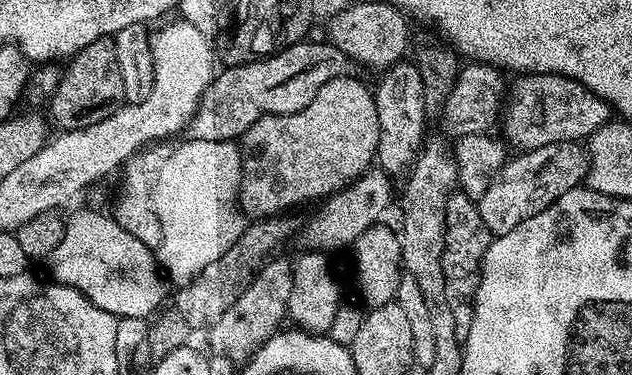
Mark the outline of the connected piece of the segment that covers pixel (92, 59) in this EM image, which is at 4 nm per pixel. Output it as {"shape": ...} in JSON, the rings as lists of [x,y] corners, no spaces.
{"shape":[[[114,37],[96,38],[96,42],[88,42],[79,52],[69,57],[68,63],[62,68],[62,77],[56,90],[50,95],[49,115],[62,130],[71,128],[87,128],[104,118],[108,118],[117,108],[121,108],[126,95],[124,94],[124,78],[120,78],[120,62],[116,58]]]}

